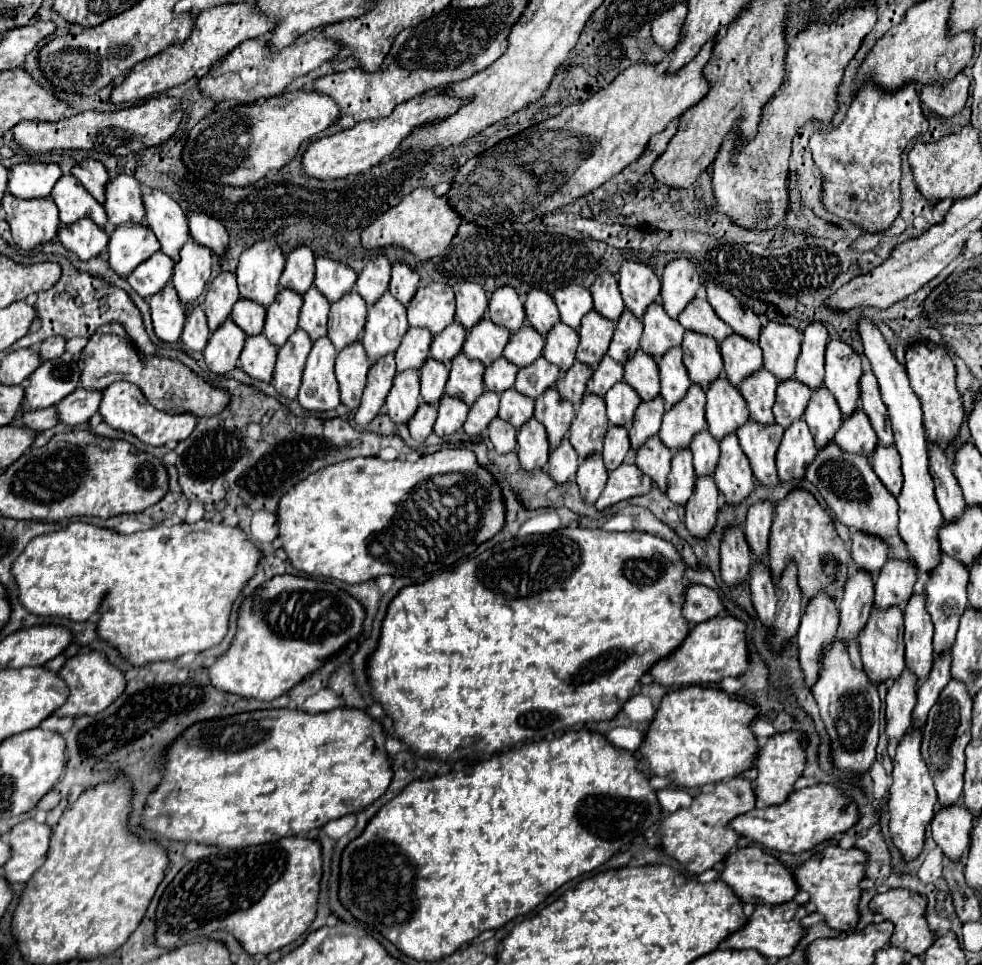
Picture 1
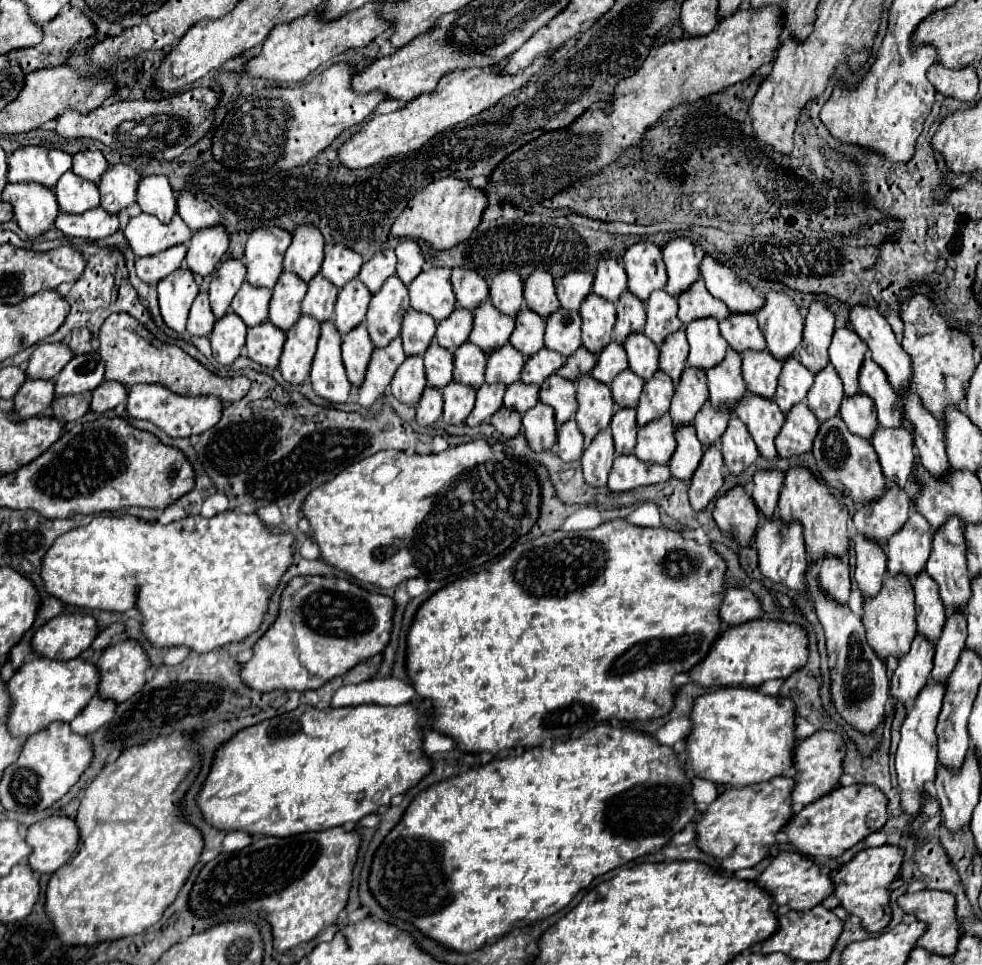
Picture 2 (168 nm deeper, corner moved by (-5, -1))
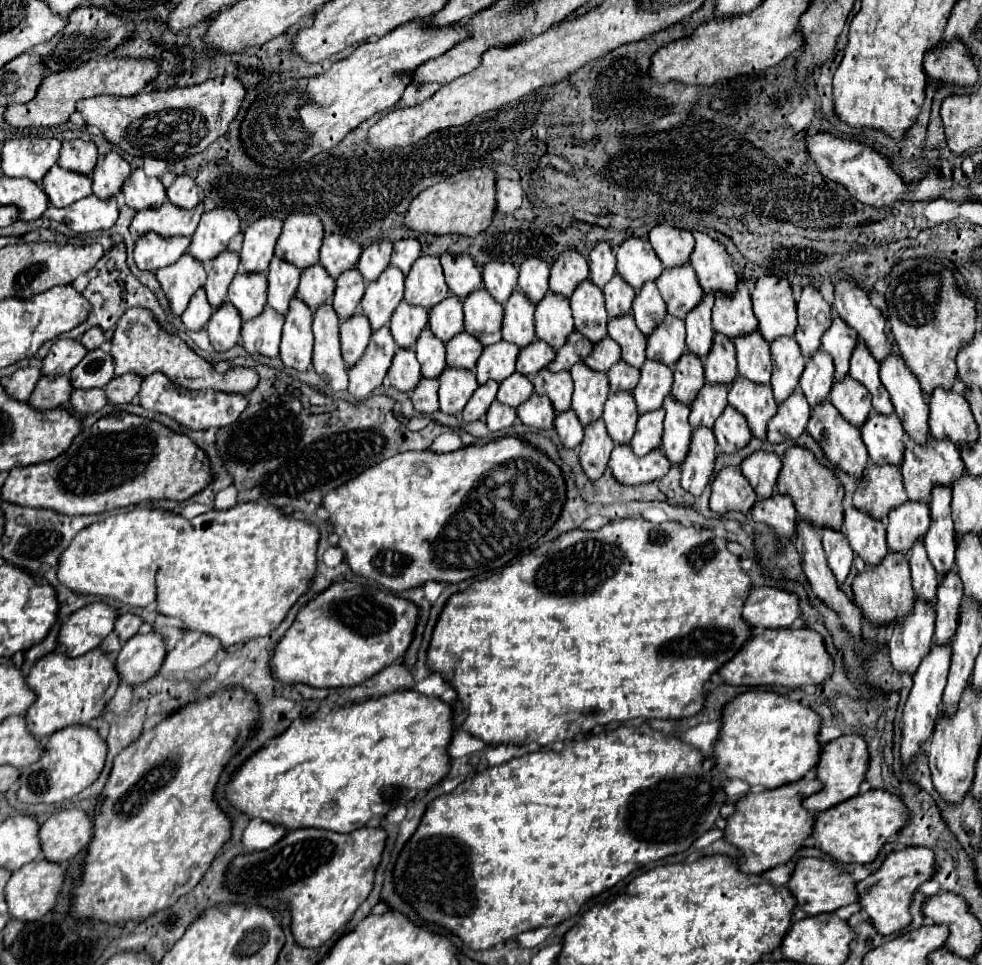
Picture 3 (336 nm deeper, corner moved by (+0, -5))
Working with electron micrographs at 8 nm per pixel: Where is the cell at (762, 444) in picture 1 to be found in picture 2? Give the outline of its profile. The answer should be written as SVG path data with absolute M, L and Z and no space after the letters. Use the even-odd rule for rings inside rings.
M748 393L744 401L740 401L740 407L734 409L736 417L746 425L750 431L758 453L764 459L776 459L776 447L774 439L780 433L780 427L784 425L786 415L780 415L780 409L774 401L768 401L764 397Z

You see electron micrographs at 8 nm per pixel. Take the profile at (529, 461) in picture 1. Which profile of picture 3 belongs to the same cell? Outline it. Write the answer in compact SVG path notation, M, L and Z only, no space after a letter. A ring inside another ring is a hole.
M535 393L517 407L517 415L521 423L535 429L549 429L553 427L555 421L555 409L551 407L547 395L535 395Z

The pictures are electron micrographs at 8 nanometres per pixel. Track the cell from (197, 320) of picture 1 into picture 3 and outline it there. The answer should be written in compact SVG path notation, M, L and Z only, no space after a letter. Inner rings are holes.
M199 287L199 291L195 291L195 295L191 297L191 303L189 303L187 311L181 315L181 319L183 319L183 323L185 323L187 329L197 331L197 329L203 329L207 325L207 321L213 315L213 311L215 309L207 301L207 295L205 295L203 287Z

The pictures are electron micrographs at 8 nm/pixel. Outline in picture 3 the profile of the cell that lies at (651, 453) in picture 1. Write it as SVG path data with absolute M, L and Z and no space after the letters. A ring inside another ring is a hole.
M651 411L647 415L641 415L637 421L637 431L631 439L631 447L635 455L647 455L651 449L657 449L661 445L663 437L663 419L665 411Z

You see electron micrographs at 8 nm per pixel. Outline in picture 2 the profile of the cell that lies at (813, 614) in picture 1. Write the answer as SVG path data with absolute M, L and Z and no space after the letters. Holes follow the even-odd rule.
M826 557L818 571L818 583L826 597L840 605L848 605L850 595L850 569L842 559Z

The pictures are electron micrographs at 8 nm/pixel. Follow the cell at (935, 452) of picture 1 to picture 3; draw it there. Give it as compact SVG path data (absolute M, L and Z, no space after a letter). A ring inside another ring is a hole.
M889 353L881 361L881 381L891 395L895 413L899 415L907 435L915 443L925 443L929 437L929 411L917 377L911 373L899 353Z

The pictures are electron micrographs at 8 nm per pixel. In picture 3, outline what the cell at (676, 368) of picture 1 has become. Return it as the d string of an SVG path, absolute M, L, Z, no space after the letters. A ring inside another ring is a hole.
M667 315L663 325L655 327L655 331L647 337L647 359L663 361L667 367L675 367L677 359L685 353L685 321Z

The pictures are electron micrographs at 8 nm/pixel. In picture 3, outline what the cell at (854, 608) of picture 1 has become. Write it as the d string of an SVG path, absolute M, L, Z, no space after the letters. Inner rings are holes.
M855 507L845 509L845 533L853 551L865 563L877 565L885 557L885 525L881 519L871 519Z

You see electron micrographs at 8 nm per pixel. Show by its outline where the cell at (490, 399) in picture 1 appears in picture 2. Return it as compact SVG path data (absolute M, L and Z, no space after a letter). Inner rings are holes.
M484 383L484 385L478 389L476 405L474 405L472 413L470 413L468 419L466 419L466 425L476 427L476 425L488 421L488 419L502 407L504 391L506 391L506 385L504 385L504 383L494 383L494 385Z

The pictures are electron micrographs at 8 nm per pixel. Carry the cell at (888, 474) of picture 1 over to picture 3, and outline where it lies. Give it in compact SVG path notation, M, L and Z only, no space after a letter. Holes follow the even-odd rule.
M871 413L869 419L861 425L861 437L873 463L899 465L903 459L905 429L895 413Z

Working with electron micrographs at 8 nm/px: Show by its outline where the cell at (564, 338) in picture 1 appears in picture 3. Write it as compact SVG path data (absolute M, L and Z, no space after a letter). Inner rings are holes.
M551 291L535 305L535 333L539 339L559 349L573 333L573 315L569 299L551 295Z

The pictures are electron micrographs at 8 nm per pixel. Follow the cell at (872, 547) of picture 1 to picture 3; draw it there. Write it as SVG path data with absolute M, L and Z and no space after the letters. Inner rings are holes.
M867 463L853 497L853 505L877 519L883 519L891 509L905 501L907 491L903 491L903 479L899 479L899 467Z

